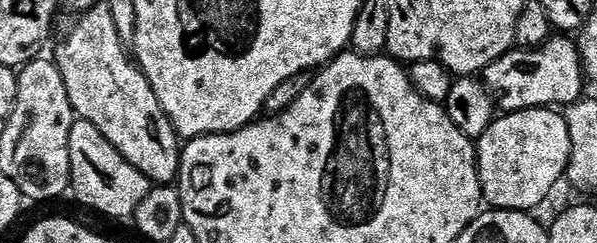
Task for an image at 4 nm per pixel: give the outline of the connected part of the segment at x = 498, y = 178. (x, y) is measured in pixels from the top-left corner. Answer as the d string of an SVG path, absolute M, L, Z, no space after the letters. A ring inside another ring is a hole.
M534 107L498 116L477 140L479 187L492 208L534 212L567 173L571 156L569 129L558 110Z

